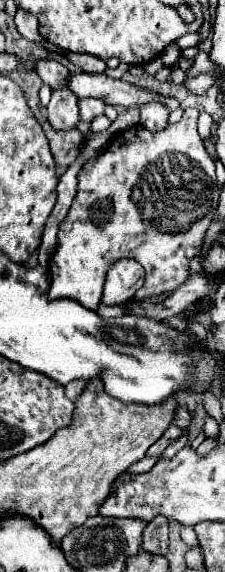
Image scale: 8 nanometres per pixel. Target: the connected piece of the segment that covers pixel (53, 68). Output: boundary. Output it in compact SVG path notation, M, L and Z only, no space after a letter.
M41 60L41 64L37 64L37 74L53 90L65 86L69 82L69 76L71 76L71 72L55 60Z

